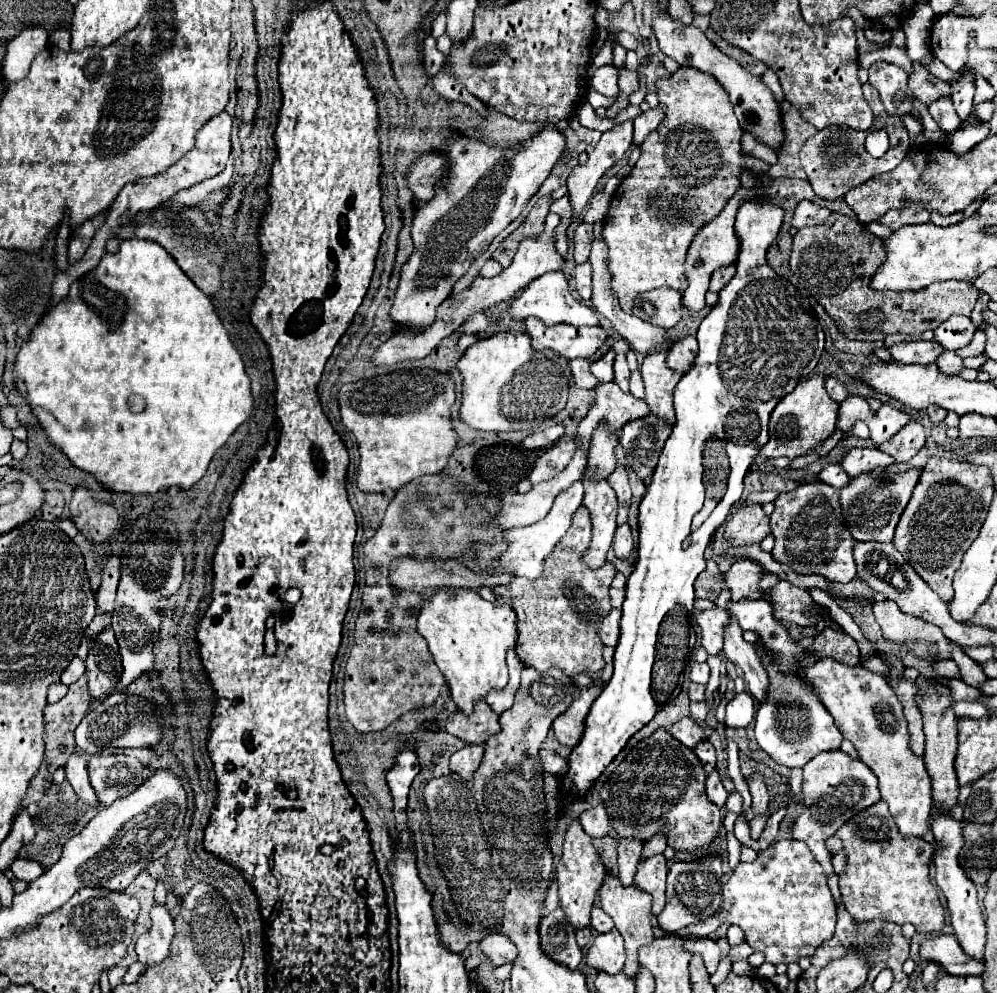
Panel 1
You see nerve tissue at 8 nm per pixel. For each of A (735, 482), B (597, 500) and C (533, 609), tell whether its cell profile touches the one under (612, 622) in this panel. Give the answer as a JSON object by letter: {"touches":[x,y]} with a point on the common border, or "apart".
{"A":{"touches":[619,627]},"B":"apart","C":{"touches":[599,627]}}

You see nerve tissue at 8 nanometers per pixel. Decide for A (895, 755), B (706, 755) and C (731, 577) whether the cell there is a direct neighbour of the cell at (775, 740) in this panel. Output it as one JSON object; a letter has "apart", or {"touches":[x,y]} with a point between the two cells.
{"A":{"touches":[819,700]},"B":"apart","C":{"touches":[748,597]}}

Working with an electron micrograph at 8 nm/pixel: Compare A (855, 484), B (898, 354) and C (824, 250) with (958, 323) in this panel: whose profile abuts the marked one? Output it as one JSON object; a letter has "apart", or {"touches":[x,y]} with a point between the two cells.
{"A":"apart","B":{"touches":[938,344]},"C":{"touches":[949,317]}}

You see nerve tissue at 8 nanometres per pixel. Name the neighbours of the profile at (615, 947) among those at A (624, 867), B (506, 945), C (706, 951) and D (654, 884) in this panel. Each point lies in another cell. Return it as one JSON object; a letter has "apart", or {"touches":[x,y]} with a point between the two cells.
{"A":"apart","B":"apart","C":"apart","D":"apart"}

